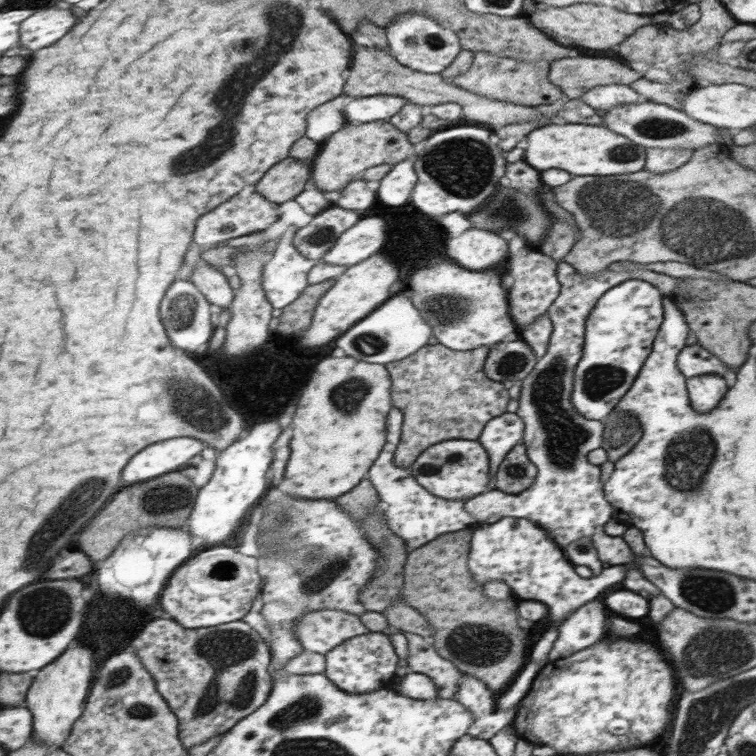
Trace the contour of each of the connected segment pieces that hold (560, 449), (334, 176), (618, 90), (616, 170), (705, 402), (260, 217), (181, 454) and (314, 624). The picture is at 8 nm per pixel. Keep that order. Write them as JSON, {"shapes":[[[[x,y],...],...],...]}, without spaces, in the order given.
{"shapes":[[[[562,260],[557,263],[555,270],[560,289],[557,298],[548,306],[546,310],[549,320],[551,320],[552,331],[548,338],[545,354],[537,359],[536,366],[531,374],[521,380],[520,394],[518,400],[518,410],[514,413],[523,421],[522,444],[527,449],[528,459],[536,465],[536,478],[531,486],[525,488],[517,494],[502,493],[500,490],[487,490],[480,495],[465,500],[465,509],[472,513],[476,522],[484,524],[489,516],[511,517],[527,519],[529,522],[541,527],[546,534],[561,548],[569,546],[573,540],[582,536],[589,536],[593,546],[599,550],[597,556],[601,562],[607,564],[627,564],[633,560],[633,552],[629,550],[627,544],[623,542],[621,536],[609,536],[603,532],[603,526],[609,518],[612,518],[611,505],[601,494],[601,484],[599,484],[599,468],[585,460],[585,454],[589,450],[595,450],[599,446],[605,446],[603,432],[603,422],[591,422],[588,418],[581,417],[576,412],[572,404],[572,390],[575,376],[576,364],[580,362],[582,347],[584,344],[583,332],[585,332],[585,318],[597,299],[609,288],[627,279],[641,279],[656,286],[664,296],[671,296],[673,289],[681,285],[681,280],[667,277],[647,270],[632,272],[609,272],[605,268],[600,275],[593,277],[581,277],[571,266]]],[[[387,119],[358,125],[347,123],[320,144],[318,154],[311,160],[311,185],[320,192],[339,190],[352,182],[355,174],[381,164],[393,166],[409,158],[412,150],[413,145],[408,141],[406,134],[391,126]]],[[[609,84],[609,86],[595,86],[587,90],[581,96],[581,100],[596,112],[601,113],[621,104],[637,104],[637,102],[642,102],[643,98],[629,86]]],[[[564,122],[549,124],[549,126],[541,126],[541,128],[531,130],[531,134],[525,136],[525,142],[527,142],[527,148],[523,150],[522,161],[527,162],[527,165],[537,172],[557,168],[558,170],[565,170],[573,177],[613,177],[614,175],[631,174],[645,169],[646,149],[639,144],[634,144],[627,137],[619,136],[615,132],[604,128],[603,125]]],[[[693,376],[686,377],[686,391],[688,392],[689,406],[699,414],[705,414],[717,406],[717,402],[727,392],[727,386],[721,376]]],[[[254,185],[245,187],[238,195],[232,199],[221,203],[219,207],[213,208],[212,211],[205,212],[201,218],[201,224],[197,224],[197,230],[193,235],[193,242],[200,248],[215,247],[223,240],[245,236],[251,232],[263,231],[269,228],[273,222],[279,220],[277,209],[279,204],[267,202],[258,193],[254,192]]],[[[175,438],[175,440],[153,444],[143,452],[139,452],[129,462],[129,468],[125,468],[125,486],[147,482],[157,476],[169,474],[171,470],[179,470],[201,448],[203,448],[203,442],[193,438]]],[[[314,611],[297,620],[294,634],[304,651],[324,655],[345,640],[367,634],[357,617],[342,611]]]]}

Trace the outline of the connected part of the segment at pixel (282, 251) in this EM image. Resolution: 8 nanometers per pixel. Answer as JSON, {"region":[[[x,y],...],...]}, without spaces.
{"region":[[[293,225],[286,228],[261,272],[265,300],[276,312],[301,294],[308,285],[307,274],[315,264],[315,261],[301,256],[291,244],[295,231],[297,228]]]}

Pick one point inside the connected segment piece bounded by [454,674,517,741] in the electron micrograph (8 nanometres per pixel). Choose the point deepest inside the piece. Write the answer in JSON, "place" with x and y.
{"place":[487,720]}

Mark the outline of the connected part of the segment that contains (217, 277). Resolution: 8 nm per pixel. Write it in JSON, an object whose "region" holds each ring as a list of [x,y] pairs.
{"region":[[[197,262],[189,277],[189,282],[197,287],[210,305],[227,310],[235,291],[229,286],[227,278],[220,271],[208,265],[205,262]]]}

